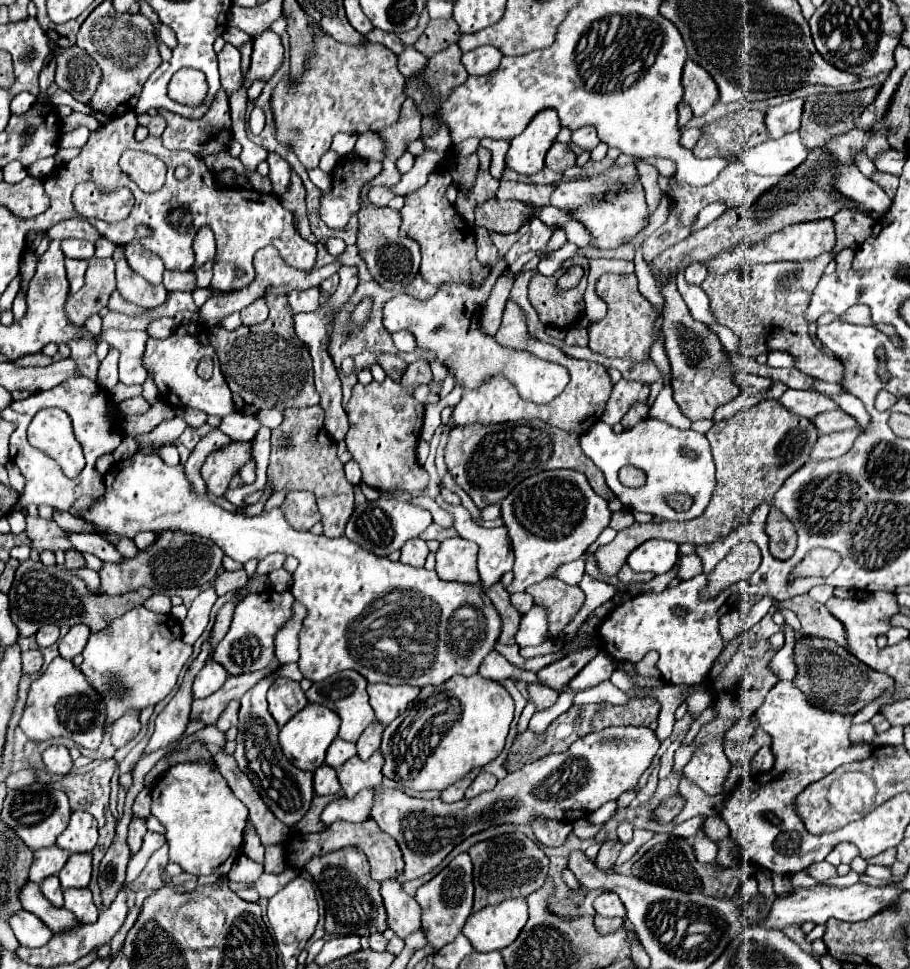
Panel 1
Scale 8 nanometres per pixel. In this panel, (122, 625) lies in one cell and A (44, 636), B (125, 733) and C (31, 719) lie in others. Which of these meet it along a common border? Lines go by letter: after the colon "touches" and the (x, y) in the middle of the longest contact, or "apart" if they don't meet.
A: apart
B: touches (123, 714)
C: touches (98, 692)

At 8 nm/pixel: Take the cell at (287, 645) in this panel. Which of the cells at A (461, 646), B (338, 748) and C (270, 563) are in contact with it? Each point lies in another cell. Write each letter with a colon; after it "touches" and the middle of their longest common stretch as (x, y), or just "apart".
A: touches (301, 628)
B: apart
C: apart

